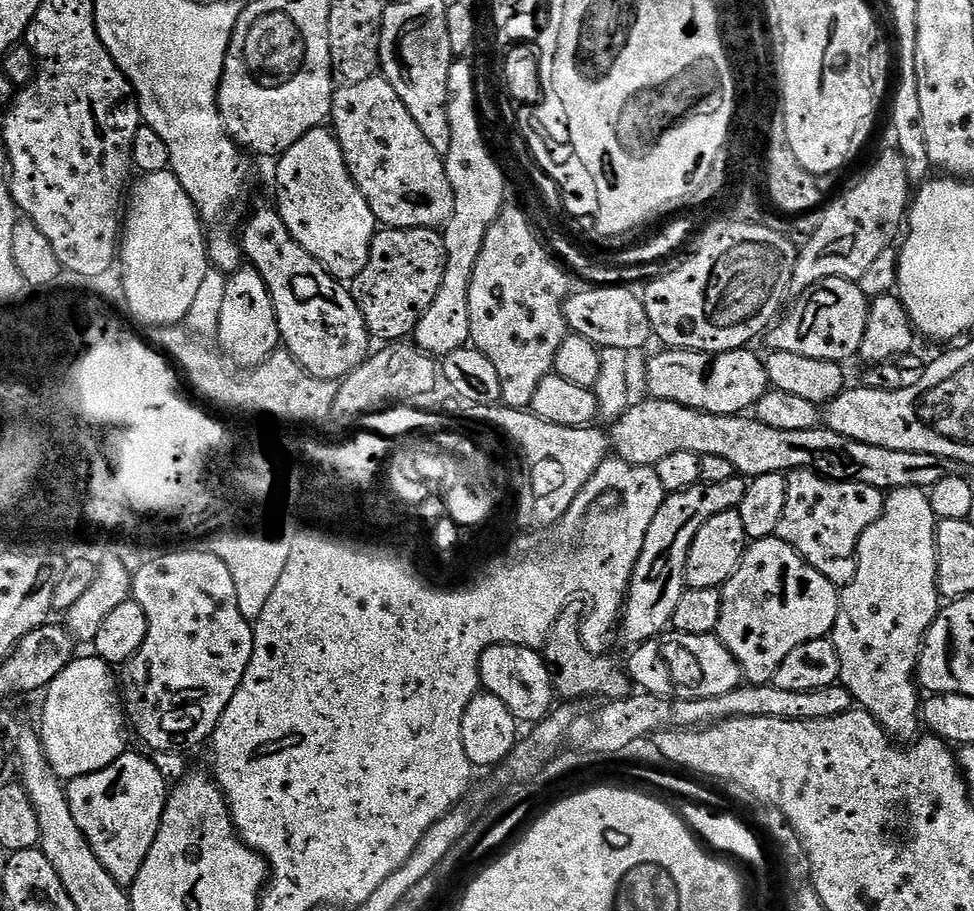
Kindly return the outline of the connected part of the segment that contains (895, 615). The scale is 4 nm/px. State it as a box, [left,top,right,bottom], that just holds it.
[830,488,942,742]

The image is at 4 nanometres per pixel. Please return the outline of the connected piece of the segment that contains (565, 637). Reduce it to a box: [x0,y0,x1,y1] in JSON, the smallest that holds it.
[542,606,634,701]

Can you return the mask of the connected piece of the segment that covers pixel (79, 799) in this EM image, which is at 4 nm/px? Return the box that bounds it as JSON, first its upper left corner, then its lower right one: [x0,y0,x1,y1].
[66,750,169,886]

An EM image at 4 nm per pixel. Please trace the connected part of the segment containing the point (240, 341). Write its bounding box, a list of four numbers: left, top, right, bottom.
[215,266,282,370]

